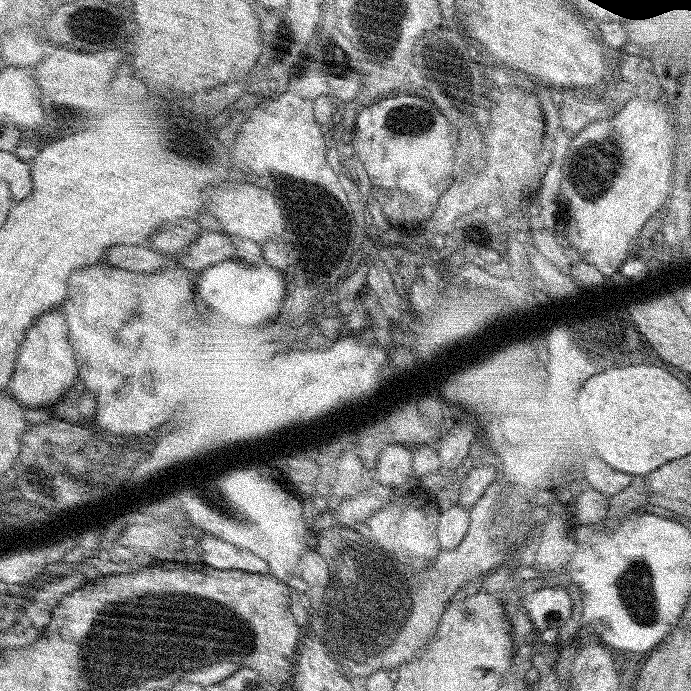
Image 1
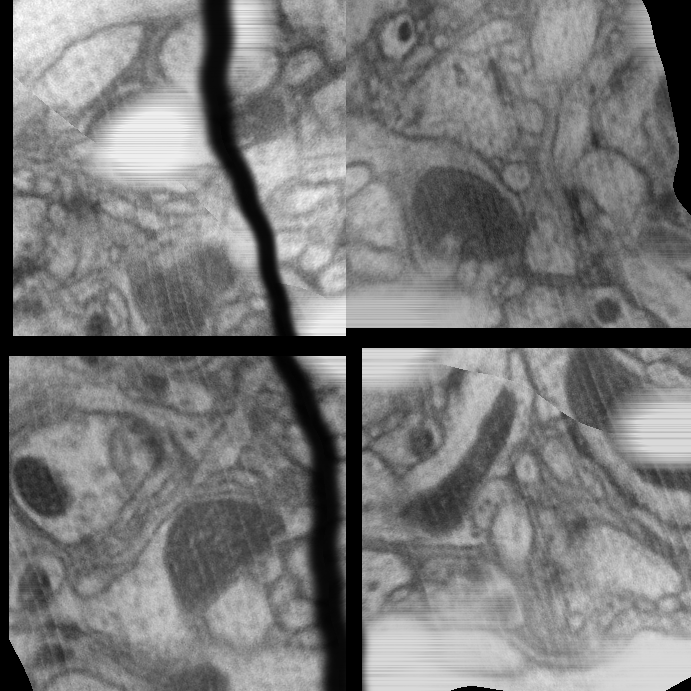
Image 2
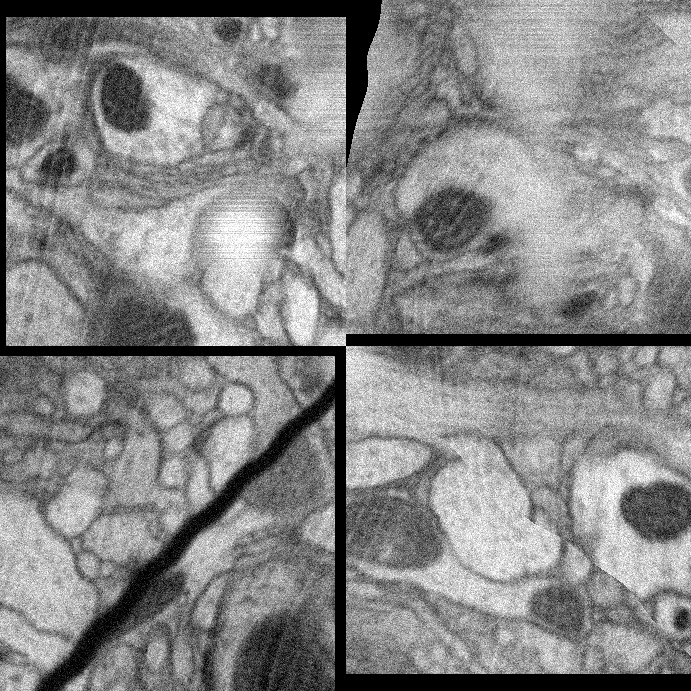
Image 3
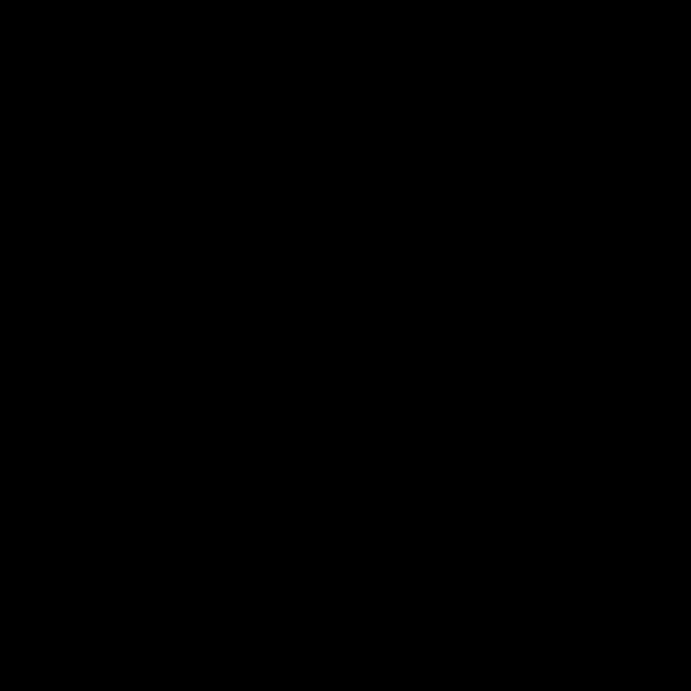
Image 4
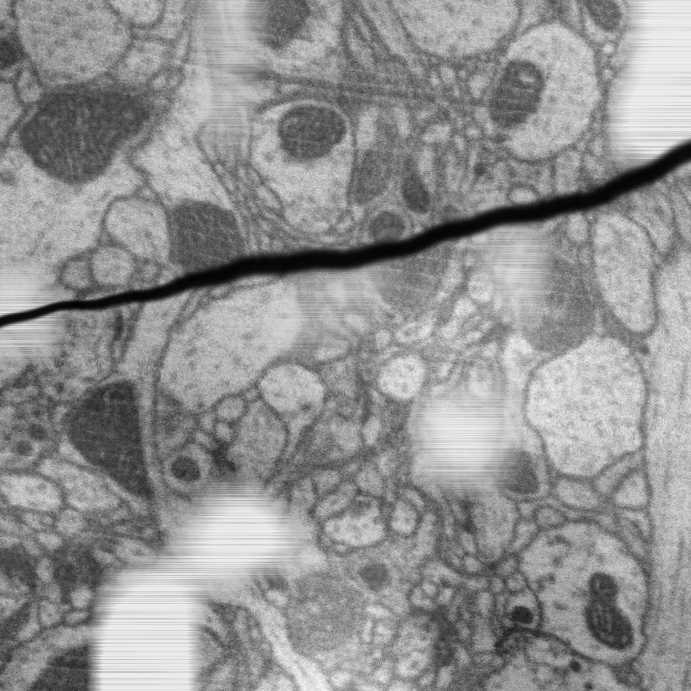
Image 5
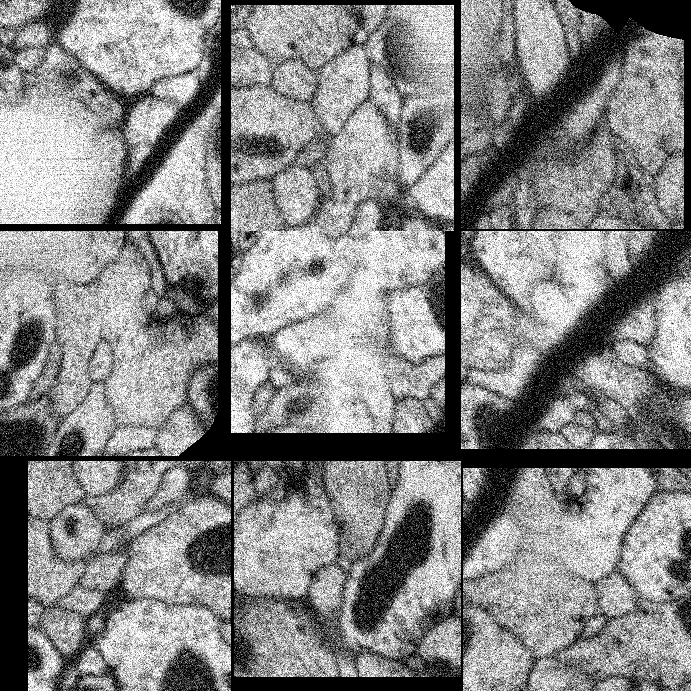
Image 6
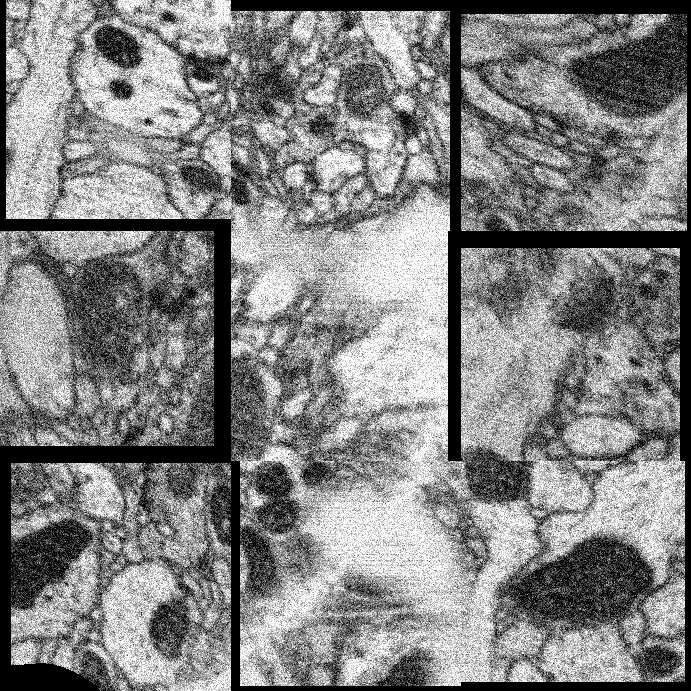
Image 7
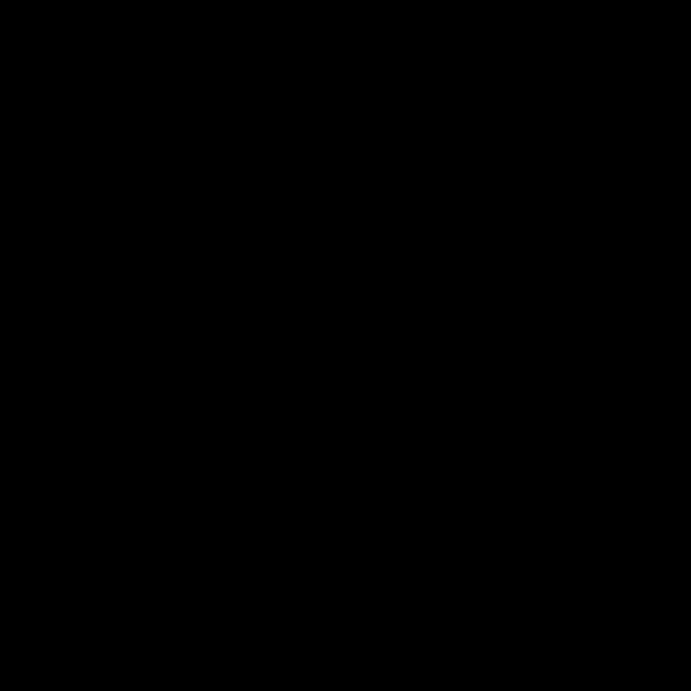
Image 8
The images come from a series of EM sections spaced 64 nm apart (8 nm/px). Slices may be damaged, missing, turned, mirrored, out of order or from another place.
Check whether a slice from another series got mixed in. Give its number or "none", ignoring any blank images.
6

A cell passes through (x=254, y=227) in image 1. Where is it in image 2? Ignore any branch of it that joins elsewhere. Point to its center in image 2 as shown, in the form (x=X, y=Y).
(x=237, y=614)

